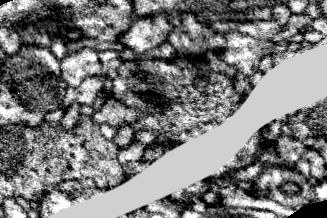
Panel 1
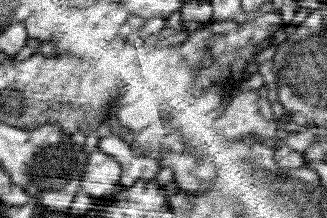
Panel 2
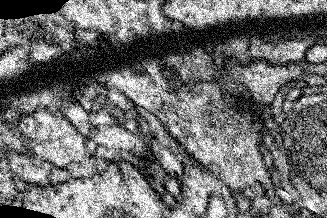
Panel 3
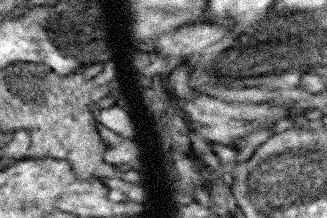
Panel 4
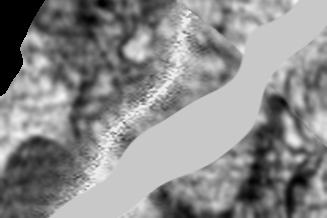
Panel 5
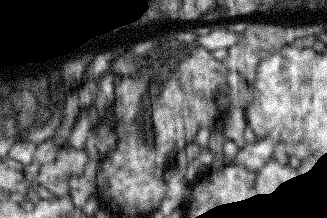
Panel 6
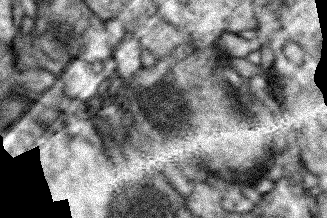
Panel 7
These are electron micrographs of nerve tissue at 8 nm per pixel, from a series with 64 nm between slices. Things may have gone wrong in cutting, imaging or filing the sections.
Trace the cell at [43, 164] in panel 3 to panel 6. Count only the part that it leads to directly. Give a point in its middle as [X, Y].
[254, 155]

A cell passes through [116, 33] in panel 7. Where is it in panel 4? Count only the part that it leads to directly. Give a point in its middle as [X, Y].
[105, 77]

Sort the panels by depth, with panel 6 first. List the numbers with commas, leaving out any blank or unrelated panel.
6, 7, 5, 1, 4, 2, 3

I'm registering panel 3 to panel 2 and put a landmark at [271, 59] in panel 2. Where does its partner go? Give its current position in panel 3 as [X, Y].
[276, 140]

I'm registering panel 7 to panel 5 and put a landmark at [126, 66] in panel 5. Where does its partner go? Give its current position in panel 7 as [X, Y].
[84, 104]

